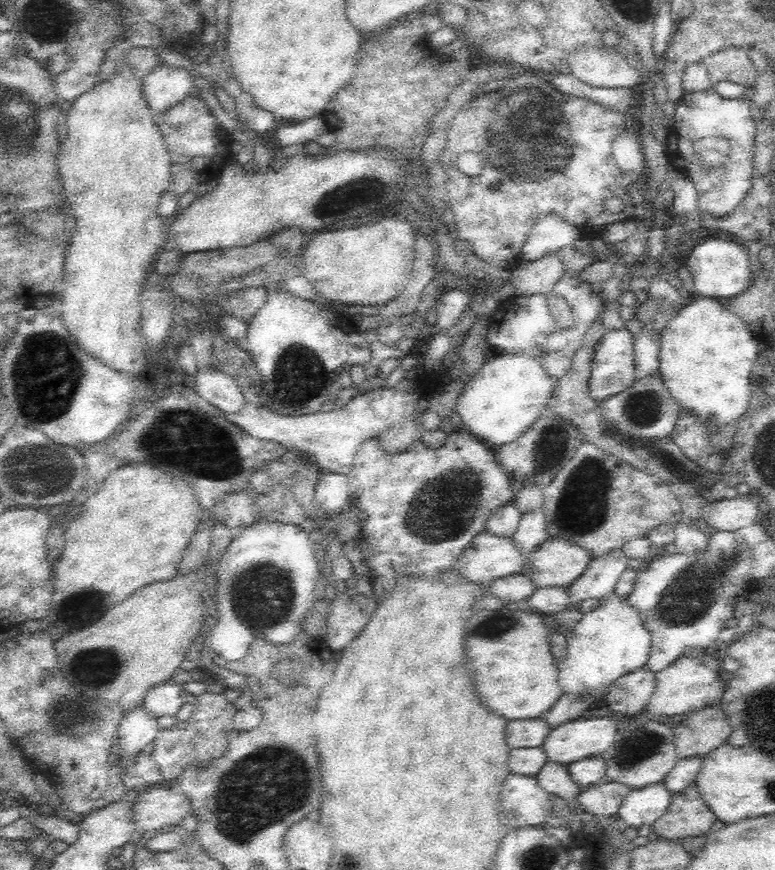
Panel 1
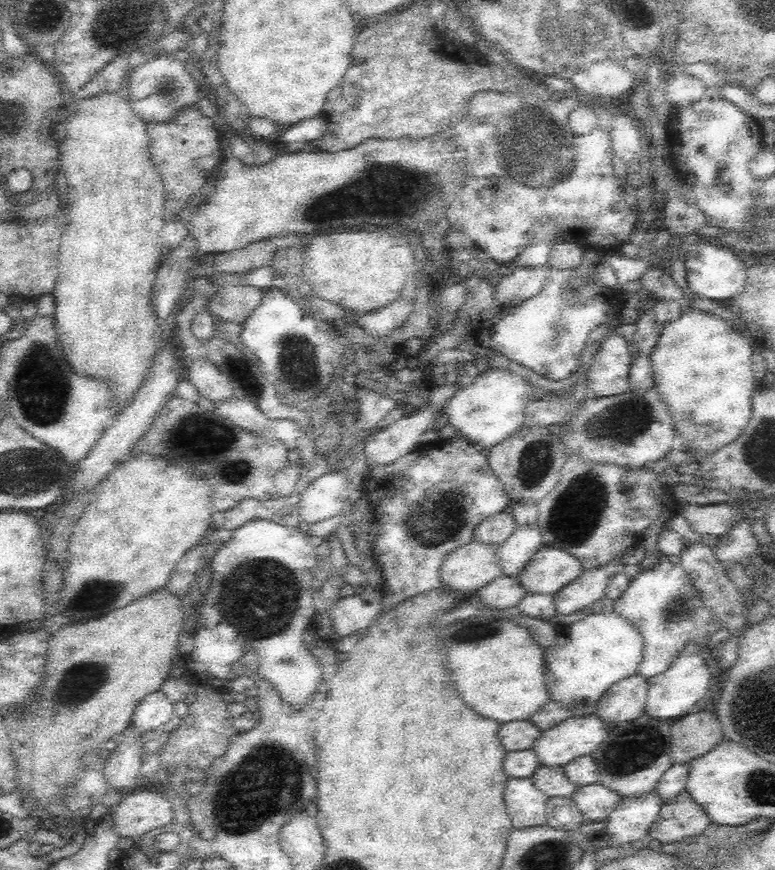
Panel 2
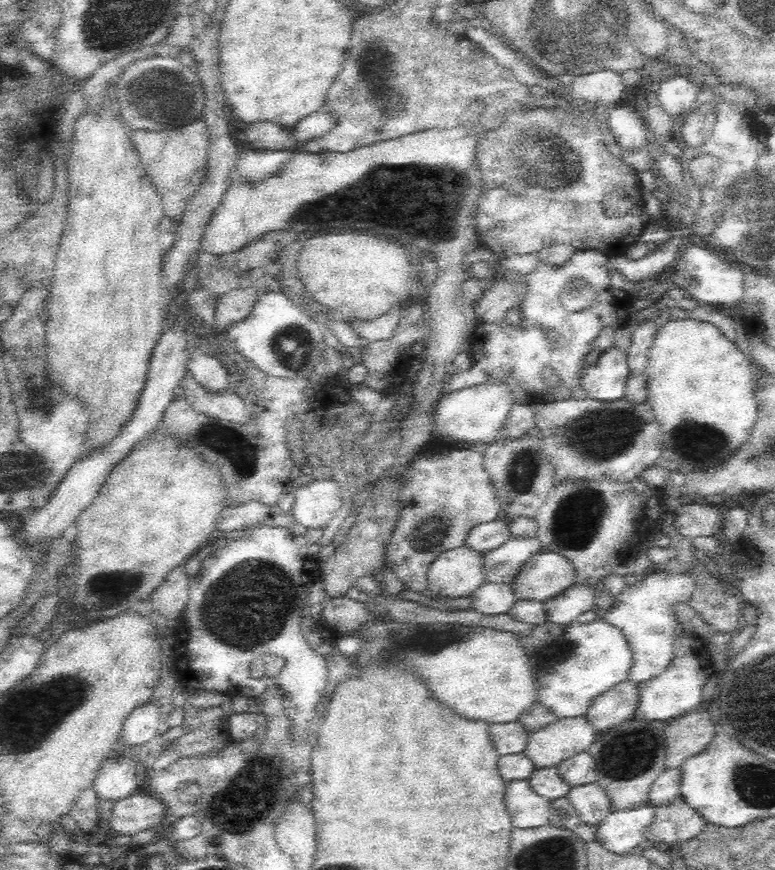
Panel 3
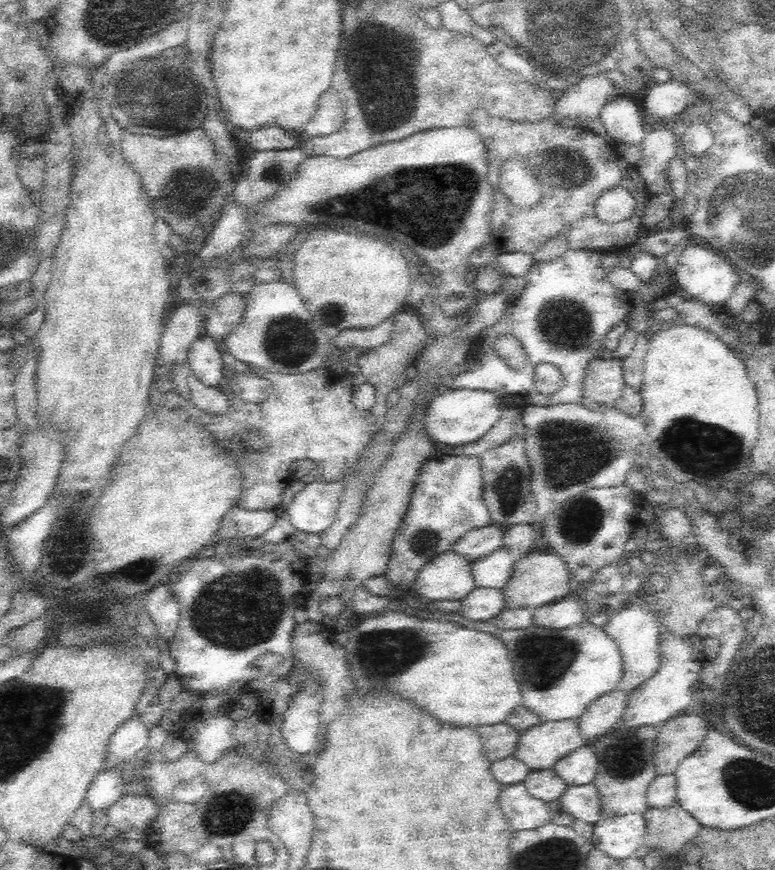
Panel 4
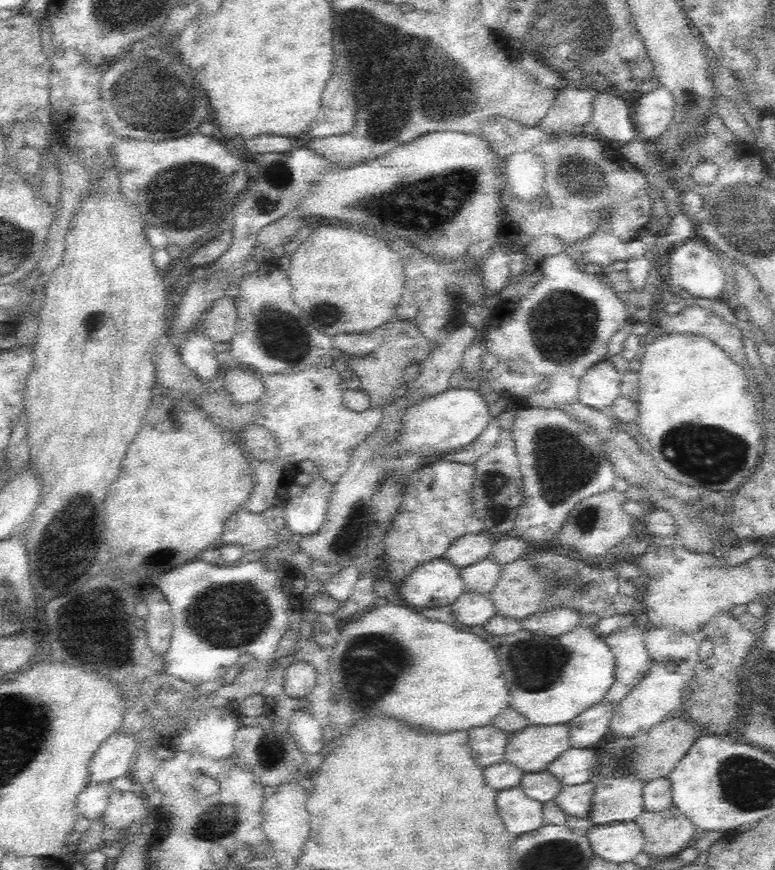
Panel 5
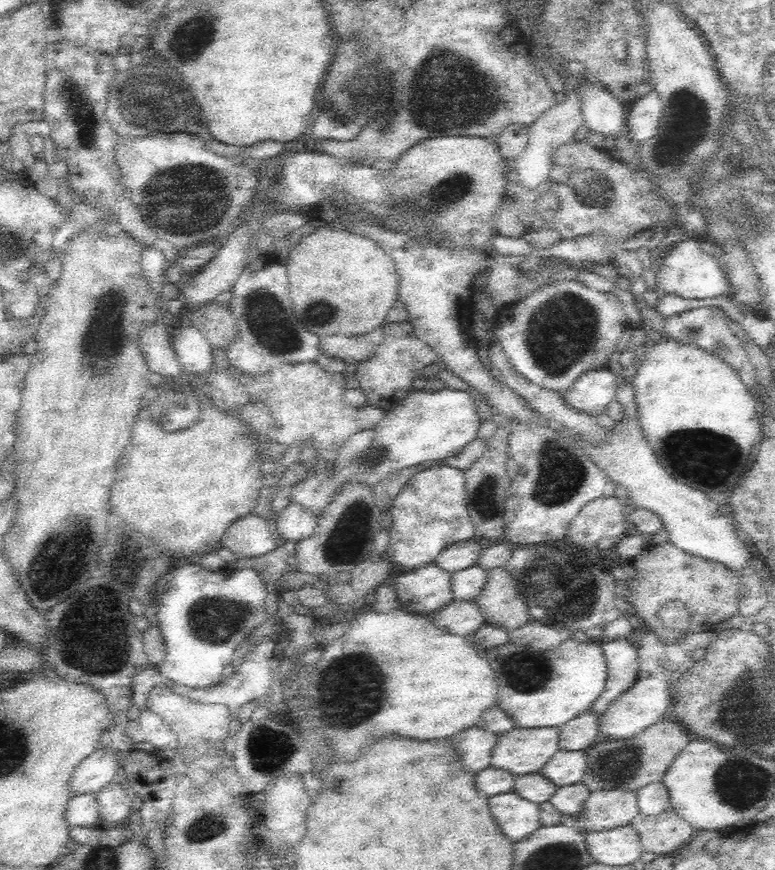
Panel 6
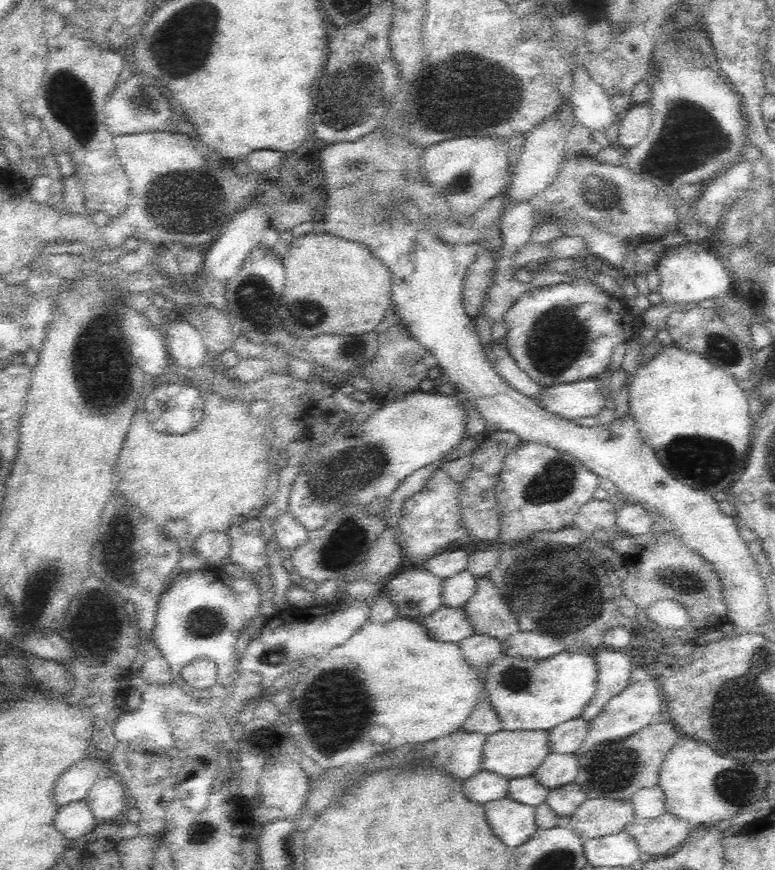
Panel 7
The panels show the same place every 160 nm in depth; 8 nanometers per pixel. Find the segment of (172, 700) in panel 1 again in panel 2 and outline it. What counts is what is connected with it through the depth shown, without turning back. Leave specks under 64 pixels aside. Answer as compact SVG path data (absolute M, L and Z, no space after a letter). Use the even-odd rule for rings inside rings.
M156 691L145 696L130 718L130 727L138 733L161 732L162 726L174 715L174 703L162 693Z

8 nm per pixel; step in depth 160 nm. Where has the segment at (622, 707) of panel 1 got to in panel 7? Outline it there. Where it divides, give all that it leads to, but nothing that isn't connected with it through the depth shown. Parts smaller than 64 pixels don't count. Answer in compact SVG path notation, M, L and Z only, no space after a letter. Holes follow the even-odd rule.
M582 717L561 722L548 730L548 749L550 753L574 754L588 734L588 721Z

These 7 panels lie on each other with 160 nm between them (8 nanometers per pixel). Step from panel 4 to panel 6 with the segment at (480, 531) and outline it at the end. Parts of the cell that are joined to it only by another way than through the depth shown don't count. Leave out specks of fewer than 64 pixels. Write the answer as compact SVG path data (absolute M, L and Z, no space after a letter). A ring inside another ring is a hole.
M476 539L456 543L448 546L433 563L442 570L446 570L448 574L452 574L476 565L482 550L482 546Z

